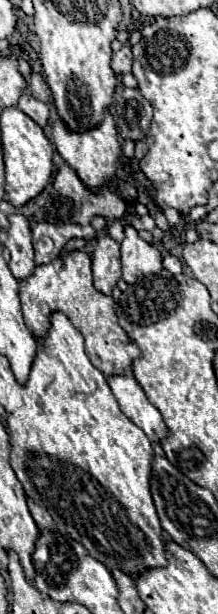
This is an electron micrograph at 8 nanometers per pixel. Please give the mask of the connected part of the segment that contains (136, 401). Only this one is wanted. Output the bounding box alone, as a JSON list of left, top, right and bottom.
[106,373,168,441]

